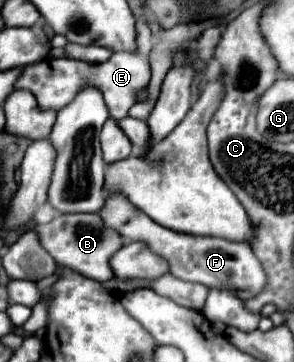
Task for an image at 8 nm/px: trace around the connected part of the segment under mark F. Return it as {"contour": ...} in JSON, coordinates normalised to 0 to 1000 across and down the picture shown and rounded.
{"contour":[[[408,539],[361,544],[354,577],[333,588],[354,605],[354,622],[401,638],[429,666],[497,671],[531,704],[551,704],[578,727],[578,754],[619,776],[667,776],[714,798],[769,798],[810,815],[844,809],[844,820],[878,815],[905,787],[905,760],[884,721],[864,710],[857,682],[830,666],[769,666],[755,655],[687,655],[578,638],[524,616],[503,594],[463,577],[442,555]]]}

